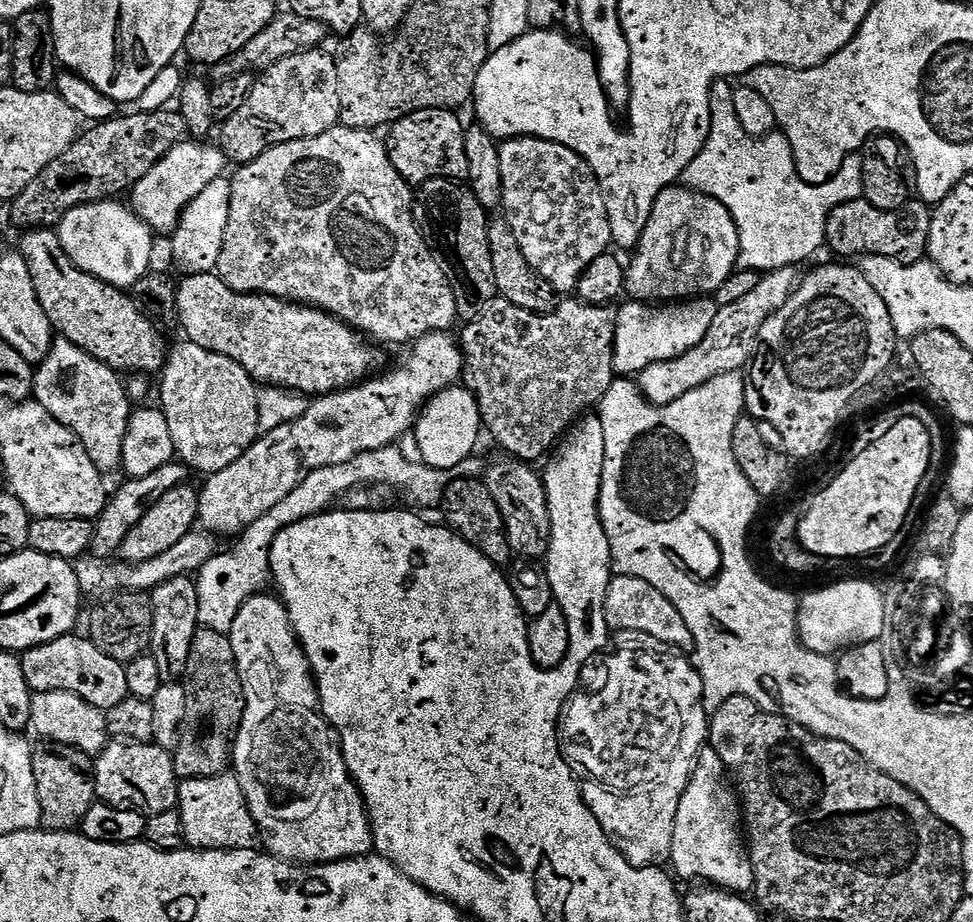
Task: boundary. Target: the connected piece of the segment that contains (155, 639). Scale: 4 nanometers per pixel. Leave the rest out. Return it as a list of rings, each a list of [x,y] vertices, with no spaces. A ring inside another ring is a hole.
[[[191,575],[170,578],[150,592],[152,601],[152,646],[150,655],[158,662],[158,674],[164,683],[179,684],[186,674],[186,662],[190,658],[190,642],[202,625],[198,614],[198,590]]]

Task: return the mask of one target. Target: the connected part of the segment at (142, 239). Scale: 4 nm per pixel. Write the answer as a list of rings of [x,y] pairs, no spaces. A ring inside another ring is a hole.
[[[119,199],[100,200],[96,204],[79,204],[66,213],[58,225],[58,235],[64,253],[83,272],[88,272],[115,288],[130,290],[143,276],[149,275],[152,264],[152,239],[154,233],[127,203]],[[83,216],[92,216],[92,228],[79,224]]]

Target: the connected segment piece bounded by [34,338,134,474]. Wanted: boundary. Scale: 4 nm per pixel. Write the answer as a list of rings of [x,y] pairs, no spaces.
[[[60,338],[55,341],[53,350],[35,369],[36,386],[34,389],[35,403],[41,404],[62,426],[66,426],[80,439],[80,445],[90,454],[90,462],[101,474],[119,473],[122,468],[122,446],[126,438],[128,421],[134,411],[133,401],[128,395],[125,381],[119,380],[117,369],[108,367],[101,360],[95,360],[89,352],[74,346],[69,340]]]

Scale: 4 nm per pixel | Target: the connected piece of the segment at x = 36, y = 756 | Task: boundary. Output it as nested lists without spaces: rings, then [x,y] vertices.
[[[49,743],[32,754],[34,782],[40,803],[40,828],[46,832],[70,832],[79,829],[96,799],[93,757],[70,746]]]

